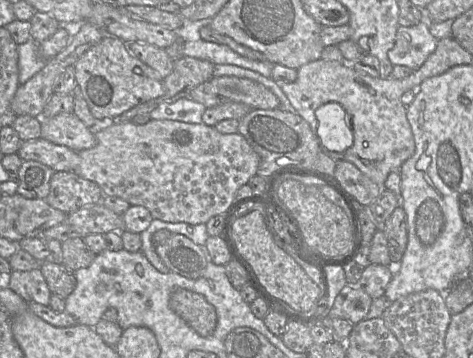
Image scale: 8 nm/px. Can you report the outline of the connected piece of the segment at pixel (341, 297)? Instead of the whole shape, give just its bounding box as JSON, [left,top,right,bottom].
[328,284,373,324]

